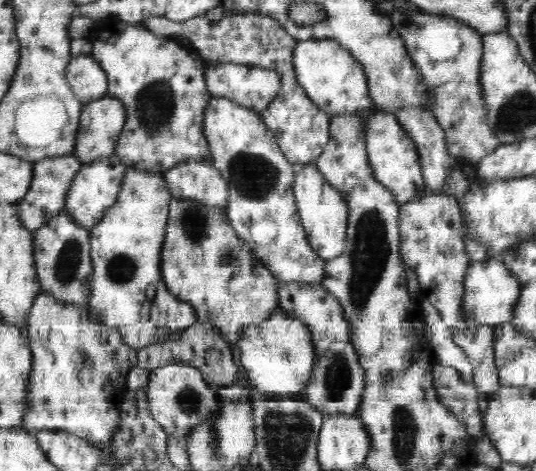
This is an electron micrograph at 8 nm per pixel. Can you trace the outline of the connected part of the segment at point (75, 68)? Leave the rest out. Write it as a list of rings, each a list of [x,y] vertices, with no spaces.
[[[91,55],[72,58],[65,79],[77,100],[86,104],[108,93],[108,79],[101,64]]]

